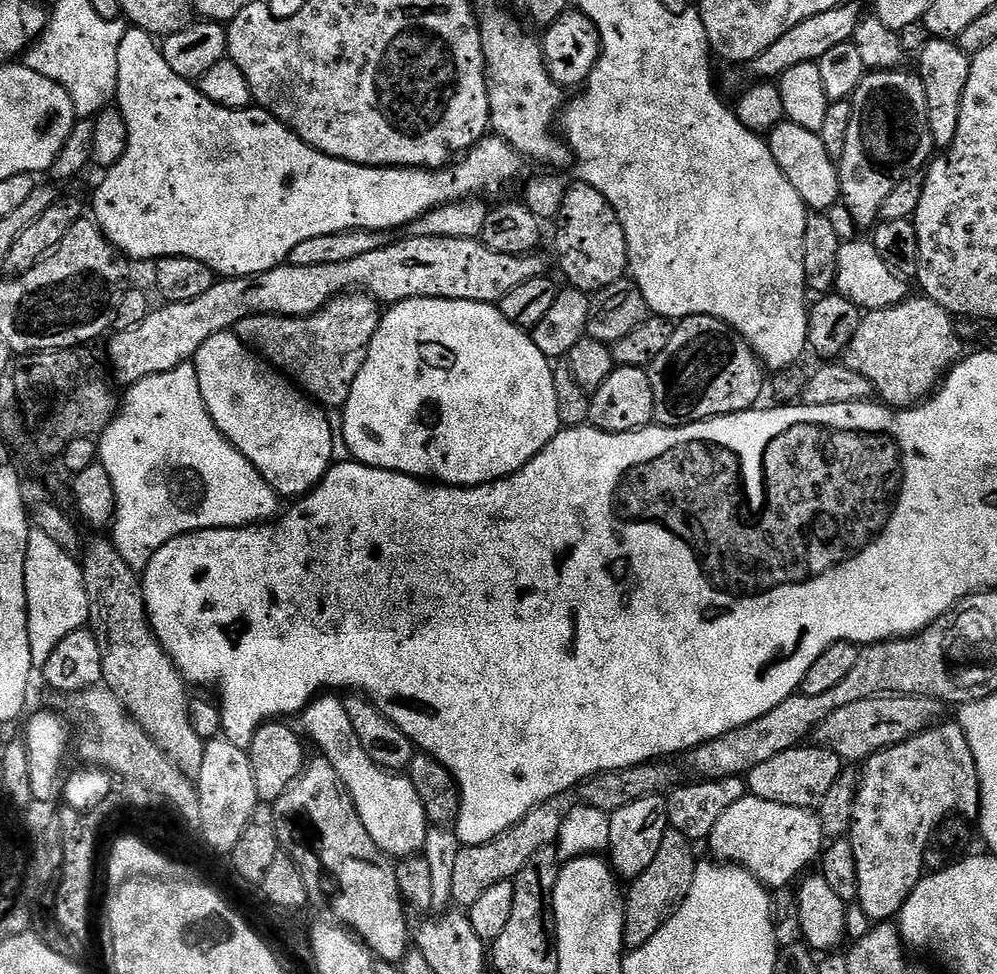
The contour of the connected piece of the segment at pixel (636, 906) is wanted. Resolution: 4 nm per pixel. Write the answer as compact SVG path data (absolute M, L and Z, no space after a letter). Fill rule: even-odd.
M669 827L662 838L662 846L658 846L654 862L650 862L644 873L631 881L626 892L624 918L624 943L629 949L640 948L647 940L654 938L654 934L658 934L660 927L679 910L690 894L698 863L698 857L692 848L695 848L693 841L688 840L686 834Z

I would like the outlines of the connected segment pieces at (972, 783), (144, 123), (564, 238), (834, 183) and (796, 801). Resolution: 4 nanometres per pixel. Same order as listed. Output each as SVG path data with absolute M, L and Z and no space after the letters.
M948 723L927 728L922 734L876 752L863 761L850 839L854 846L854 862L858 866L856 900L869 921L888 922L899 917L902 906L922 878L924 851L932 840L932 833L941 824L955 816L976 818L980 815L980 779L970 742L960 723Z
M129 27L122 38L122 46L118 46L118 86L116 87L115 103L118 105L122 118L126 118L128 130L128 146L126 154L113 168L103 173L104 181L92 200L94 219L104 232L104 237L116 247L118 252L123 252L129 261L149 260L155 262L165 260L171 256L178 258L194 258L206 266L210 266L217 277L231 278L234 276L257 276L271 268L277 268L285 263L294 246L298 242L307 242L309 238L322 238L322 234L338 234L339 232L352 232L356 228L370 230L371 232L391 233L392 228L407 229L423 212L434 210L440 204L453 204L459 200L479 197L480 192L496 192L507 180L512 180L523 170L525 161L511 148L501 136L495 134L485 135L484 139L477 142L469 152L463 153L462 158L446 168L429 170L426 168L367 168L361 164L351 164L333 156L322 154L314 150L298 134L294 134L278 118L265 112L259 106L246 108L223 108L210 98L200 93L199 87L193 81L182 78L170 70L170 62L166 62L164 49L158 43L157 37L152 36L141 28Z
M583 182L569 187L562 198L562 210L554 221L556 227L556 252L560 255L560 268L569 285L580 288L583 292L595 294L601 292L606 286L625 279L628 267L628 247L626 246L626 234L622 230L622 222L618 222L618 214L610 202L594 186Z
M785 122L767 133L766 139L770 154L774 154L774 162L778 162L778 170L786 174L790 186L798 190L798 198L802 198L809 210L827 213L832 210L828 208L841 203L840 169L837 161L832 160L830 154L826 154L826 146L822 146L820 133Z
M801 746L791 748L762 766L754 766L746 777L746 788L749 793L766 802L778 802L782 806L795 808L819 809L822 798L826 798L830 786L838 782L842 771L842 761L838 754L819 746Z

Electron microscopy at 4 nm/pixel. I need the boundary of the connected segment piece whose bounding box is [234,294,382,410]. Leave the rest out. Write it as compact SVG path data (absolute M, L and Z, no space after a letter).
M345 294L331 300L313 316L251 316L238 322L234 331L247 348L267 360L317 404L328 410L340 410L350 398L362 362L366 362L368 347L378 330L381 315L377 301L371 296Z

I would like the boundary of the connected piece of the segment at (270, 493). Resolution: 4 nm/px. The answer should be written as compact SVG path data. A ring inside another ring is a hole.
M195 363L183 364L166 374L142 378L137 384L131 385L127 392L106 433L106 465L116 495L110 539L129 566L137 570L147 568L162 546L188 532L204 532L207 528L259 526L271 521L281 511L281 497L225 438L222 430L214 426L214 418L210 418L206 402L202 402L202 390L198 390Z

